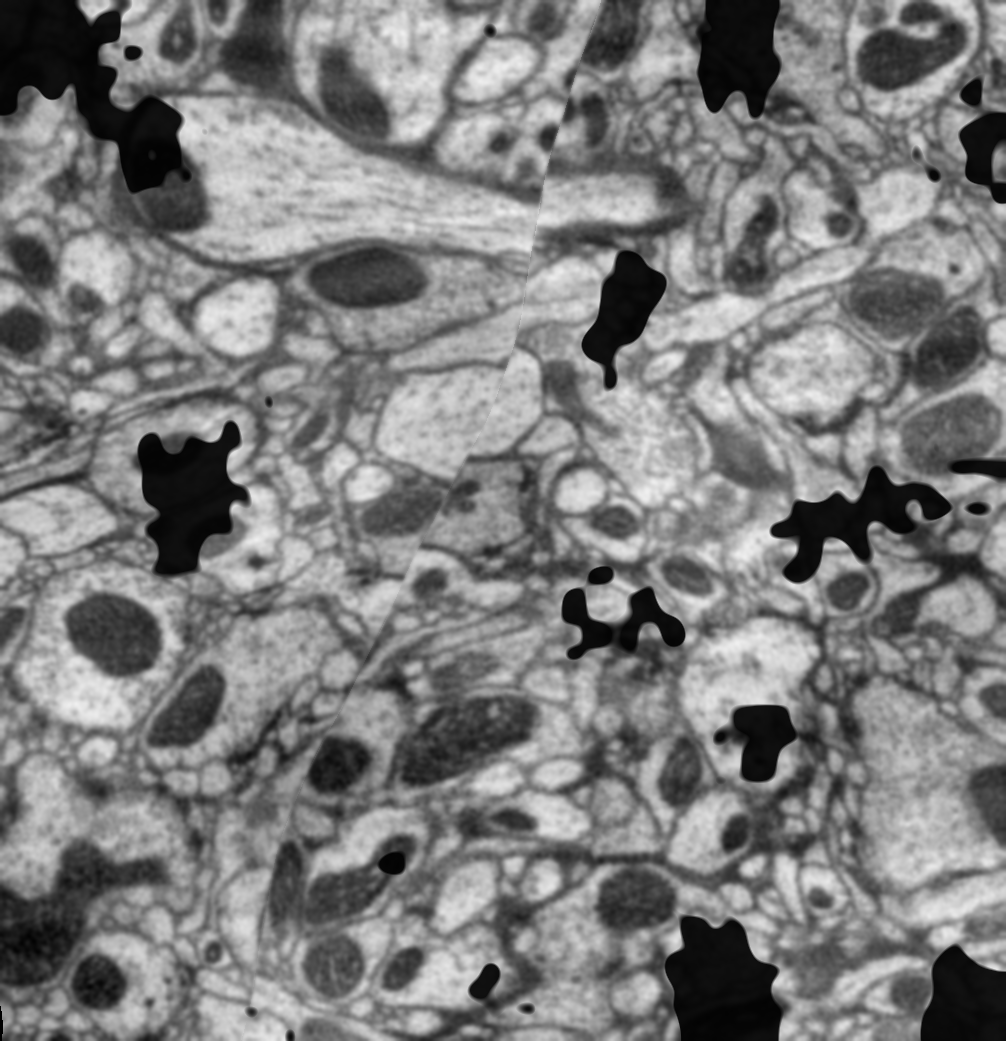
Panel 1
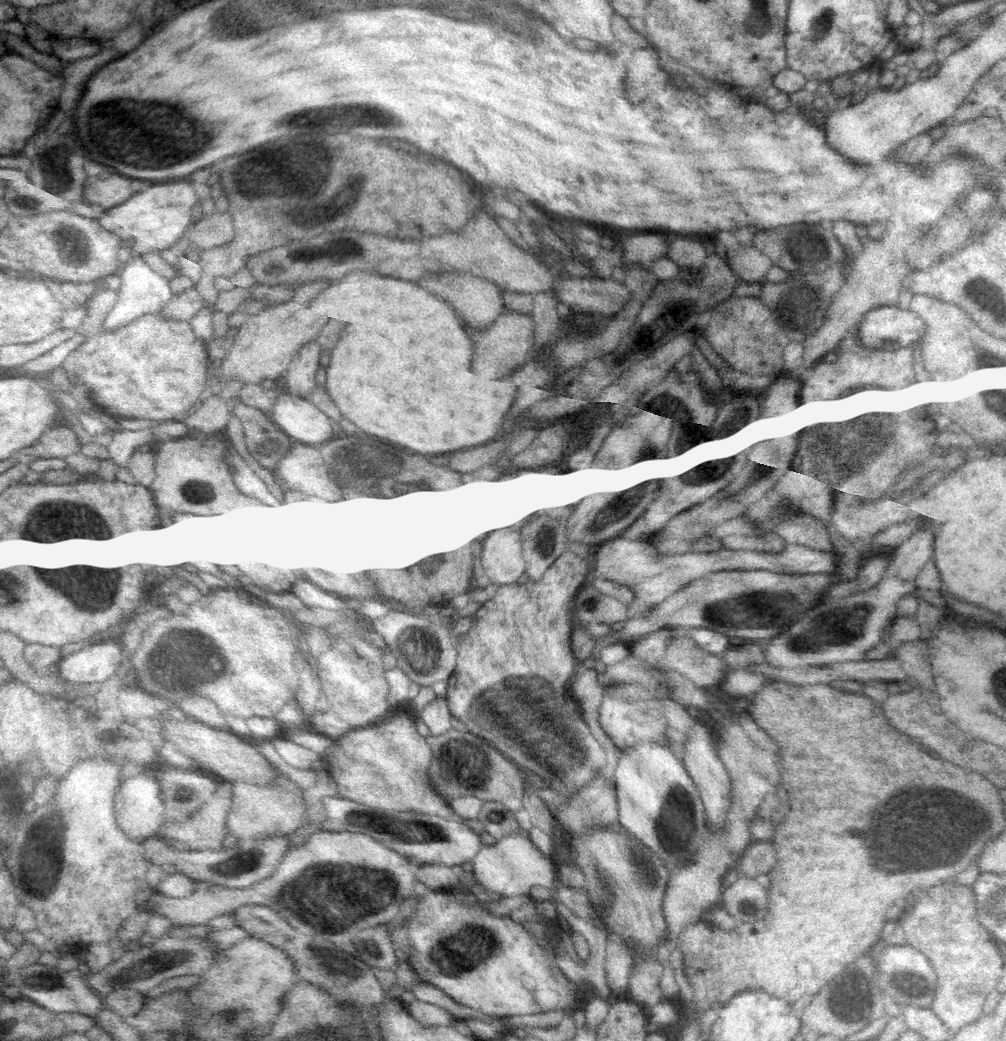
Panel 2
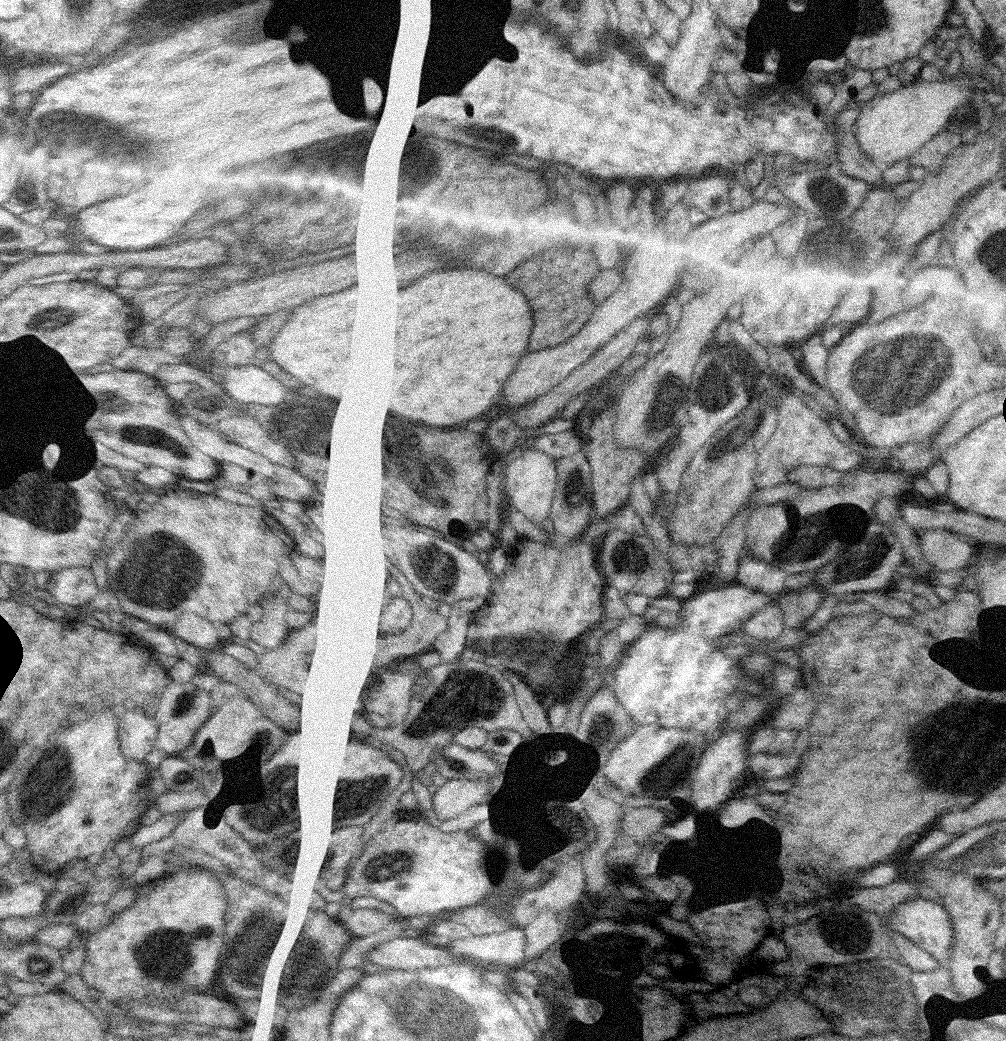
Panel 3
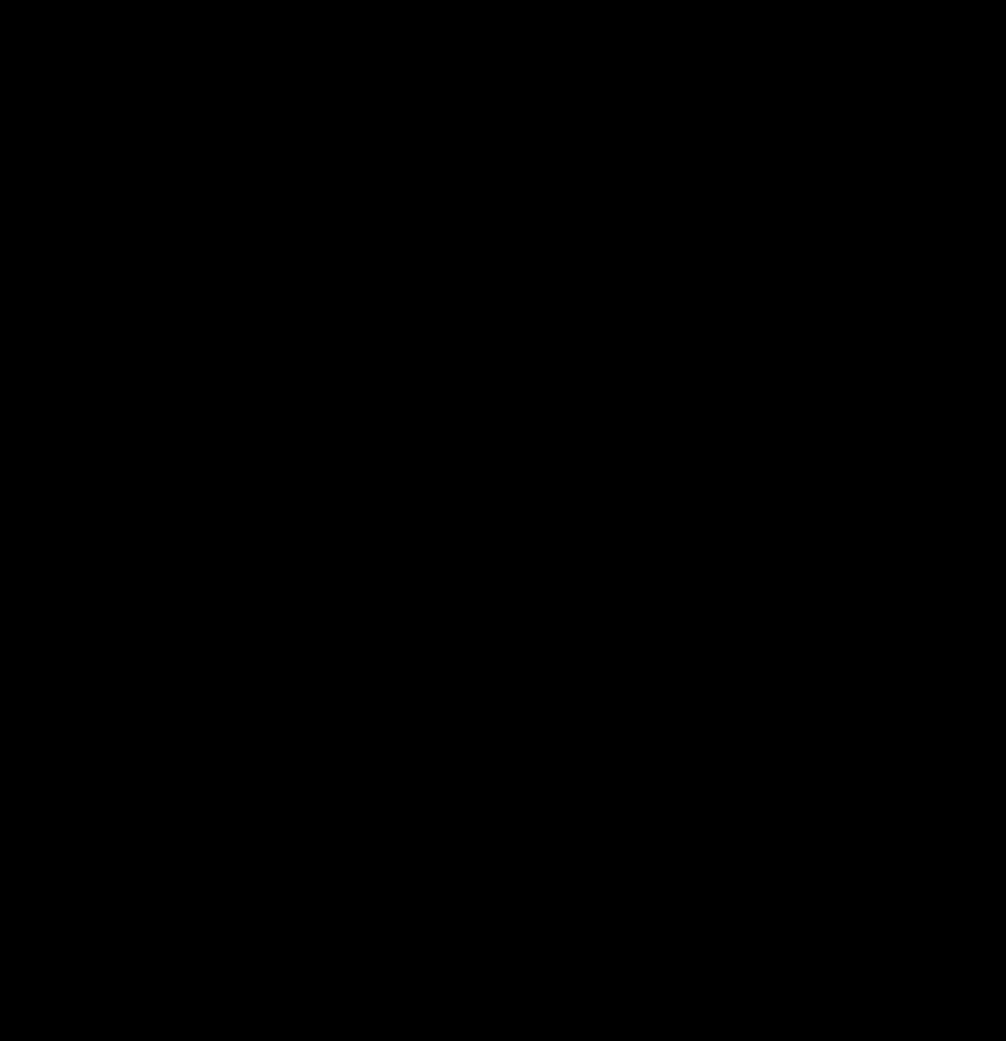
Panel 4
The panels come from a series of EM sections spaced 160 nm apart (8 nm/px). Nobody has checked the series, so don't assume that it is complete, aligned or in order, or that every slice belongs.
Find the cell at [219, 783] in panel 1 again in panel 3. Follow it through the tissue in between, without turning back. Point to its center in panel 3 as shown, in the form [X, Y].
[197, 630]

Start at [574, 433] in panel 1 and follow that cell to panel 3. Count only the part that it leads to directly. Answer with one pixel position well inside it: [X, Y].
[648, 274]

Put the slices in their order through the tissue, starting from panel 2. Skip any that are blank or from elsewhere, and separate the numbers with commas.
2, 3, 1

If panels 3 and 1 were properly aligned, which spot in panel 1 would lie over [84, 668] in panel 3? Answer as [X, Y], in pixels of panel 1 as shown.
[113, 829]

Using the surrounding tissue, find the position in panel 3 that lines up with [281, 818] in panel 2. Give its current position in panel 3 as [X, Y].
[262, 713]

